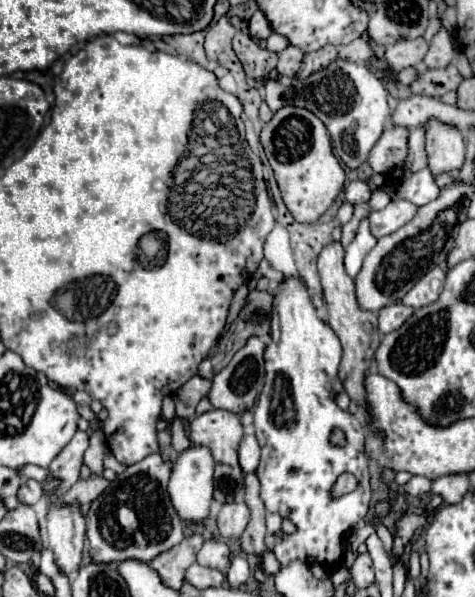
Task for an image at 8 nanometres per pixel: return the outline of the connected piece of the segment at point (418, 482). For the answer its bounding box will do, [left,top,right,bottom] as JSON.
[400,476,432,496]

